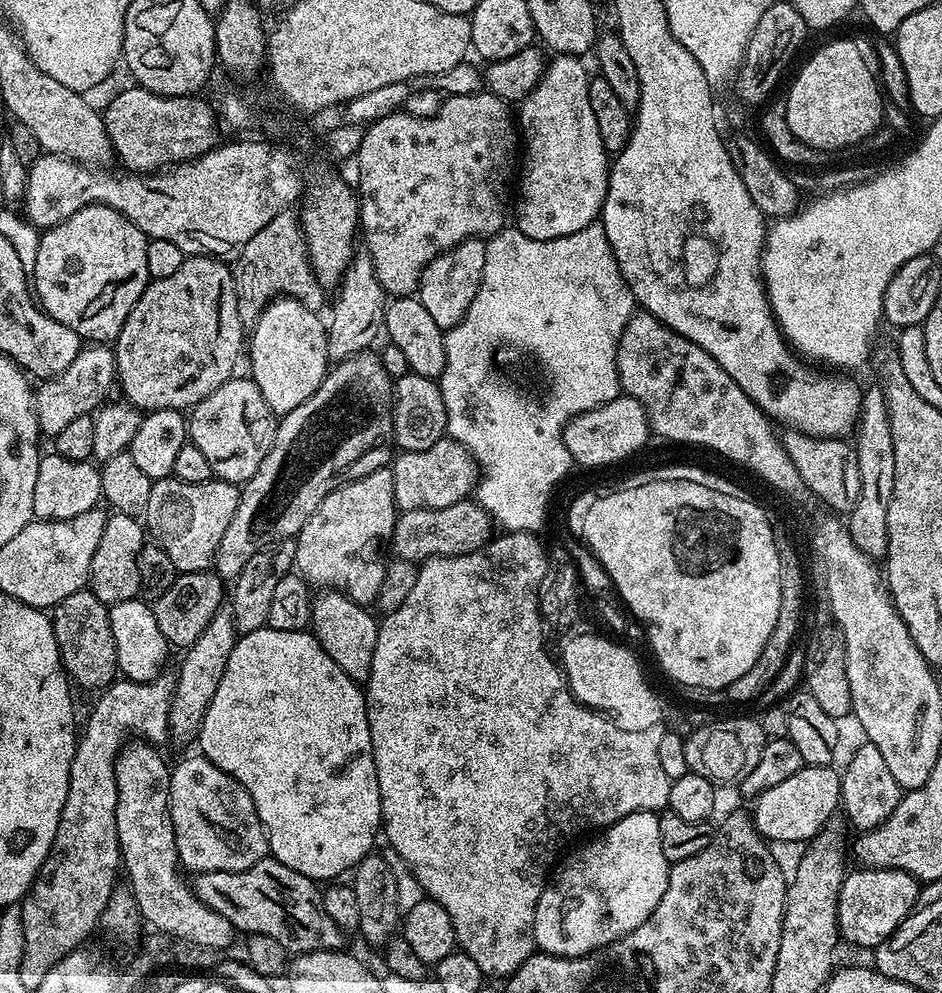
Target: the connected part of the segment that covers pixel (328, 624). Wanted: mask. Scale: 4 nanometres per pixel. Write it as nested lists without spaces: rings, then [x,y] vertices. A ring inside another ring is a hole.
[[[324,590],[319,595],[312,602],[312,635],[322,650],[326,650],[326,654],[338,662],[338,670],[354,681],[367,681],[370,666],[374,666],[374,646],[378,642],[377,617],[372,617],[365,605],[354,602],[342,592]]]

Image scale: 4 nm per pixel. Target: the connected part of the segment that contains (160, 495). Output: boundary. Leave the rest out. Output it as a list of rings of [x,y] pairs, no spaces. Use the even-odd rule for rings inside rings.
[[[173,475],[167,476],[165,480],[153,480],[146,513],[147,535],[160,544],[166,554],[170,554],[170,562],[174,562],[177,573],[207,572],[213,567],[216,551],[226,534],[226,526],[230,526],[234,518],[234,510],[238,510],[239,501],[240,488],[229,480],[213,478],[201,484],[187,484]]]

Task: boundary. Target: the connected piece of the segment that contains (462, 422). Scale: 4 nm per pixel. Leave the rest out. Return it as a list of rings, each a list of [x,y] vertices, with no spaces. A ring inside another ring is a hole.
[[[597,222],[578,230],[578,234],[570,234],[566,238],[554,238],[553,240],[535,240],[526,238],[515,226],[505,226],[491,237],[486,243],[486,266],[482,270],[482,282],[478,286],[478,294],[474,294],[474,302],[470,302],[470,310],[466,310],[466,318],[458,322],[458,326],[447,329],[444,333],[446,342],[446,370],[442,370],[439,378],[440,389],[442,390],[442,400],[446,402],[446,418],[448,419],[447,435],[451,439],[457,440],[464,449],[474,457],[480,466],[481,477],[476,485],[474,499],[477,504],[482,505],[488,515],[492,517],[497,525],[505,533],[510,532],[533,532],[539,533],[539,528],[544,524],[544,515],[548,512],[548,499],[552,496],[552,491],[556,488],[556,483],[574,468],[574,461],[570,450],[564,441],[564,425],[573,416],[579,416],[581,412],[589,412],[599,408],[601,404],[608,404],[615,396],[621,395],[622,389],[618,378],[618,362],[616,361],[616,347],[622,338],[624,327],[628,325],[628,320],[637,311],[638,305],[630,286],[622,278],[620,268],[616,265],[616,259],[612,253],[610,242],[606,238],[604,225]],[[496,344],[518,344],[518,350],[514,350],[514,360],[522,360],[522,356],[530,358],[534,362],[536,374],[544,380],[544,392],[550,388],[550,392],[543,398],[536,398],[532,392],[532,384],[528,382],[528,372],[520,366],[514,368],[514,386],[506,388],[498,386],[497,381],[491,381],[487,372],[484,348]],[[546,402],[546,410],[541,410],[540,403]]]

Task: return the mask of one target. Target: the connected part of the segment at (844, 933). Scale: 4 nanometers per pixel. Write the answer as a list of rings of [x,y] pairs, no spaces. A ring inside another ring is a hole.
[[[863,867],[859,871],[849,871],[842,882],[838,898],[840,936],[860,948],[875,950],[881,942],[890,939],[897,926],[917,907],[922,888],[911,872],[897,868]]]

